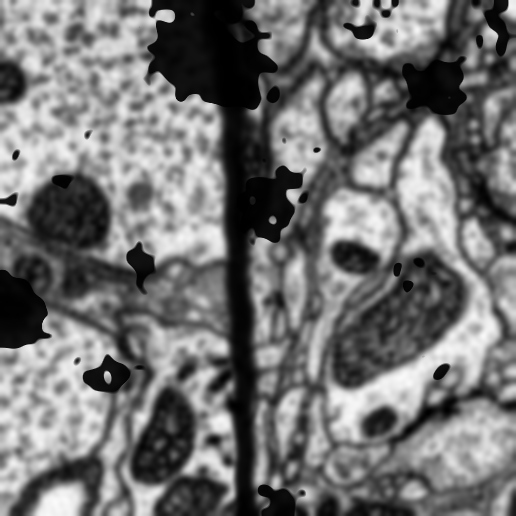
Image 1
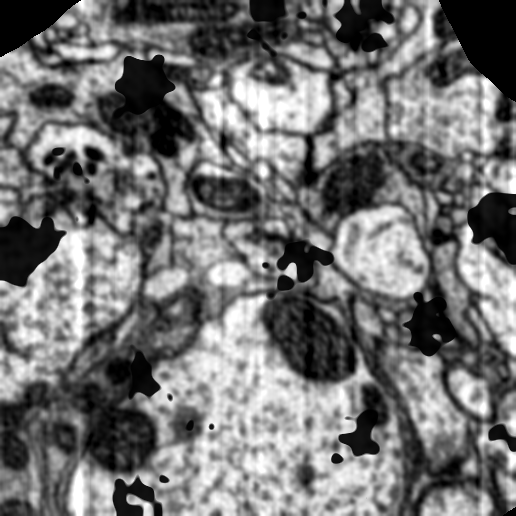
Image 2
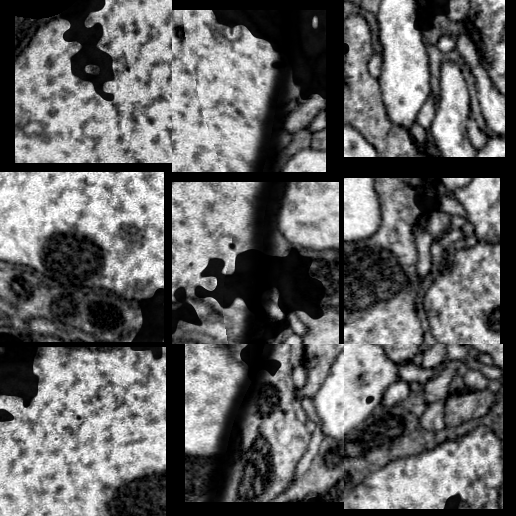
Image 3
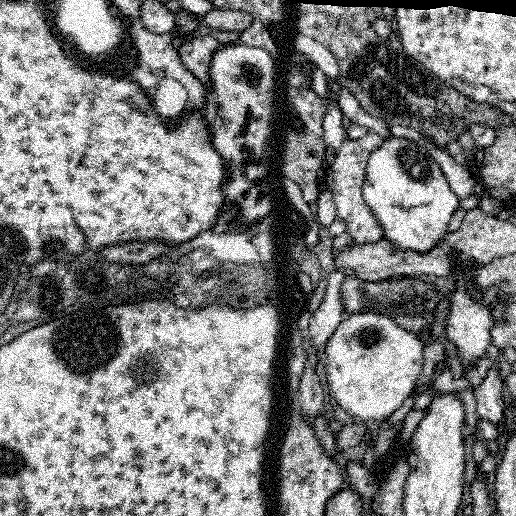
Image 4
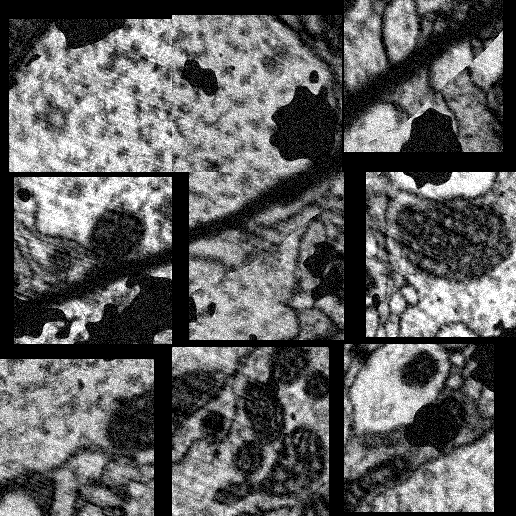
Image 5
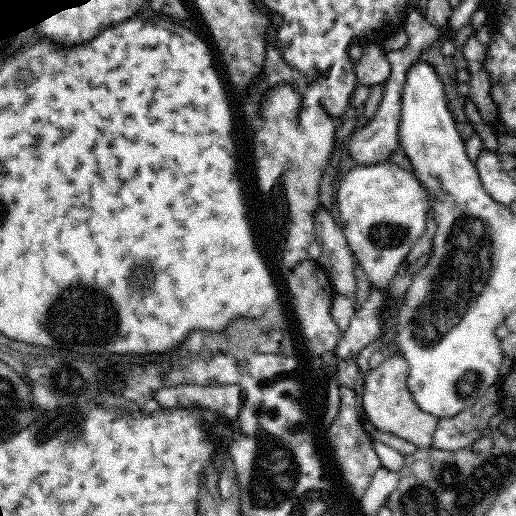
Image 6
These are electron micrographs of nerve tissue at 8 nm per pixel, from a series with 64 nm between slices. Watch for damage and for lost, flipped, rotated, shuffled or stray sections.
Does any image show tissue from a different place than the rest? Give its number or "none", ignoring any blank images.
none

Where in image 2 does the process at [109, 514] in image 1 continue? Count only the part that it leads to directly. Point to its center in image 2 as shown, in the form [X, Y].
[6, 165]

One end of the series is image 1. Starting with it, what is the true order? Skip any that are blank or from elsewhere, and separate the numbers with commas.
1, 6, 4, 2, 3, 5

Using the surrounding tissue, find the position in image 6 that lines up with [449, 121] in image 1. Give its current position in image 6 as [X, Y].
[434, 74]

